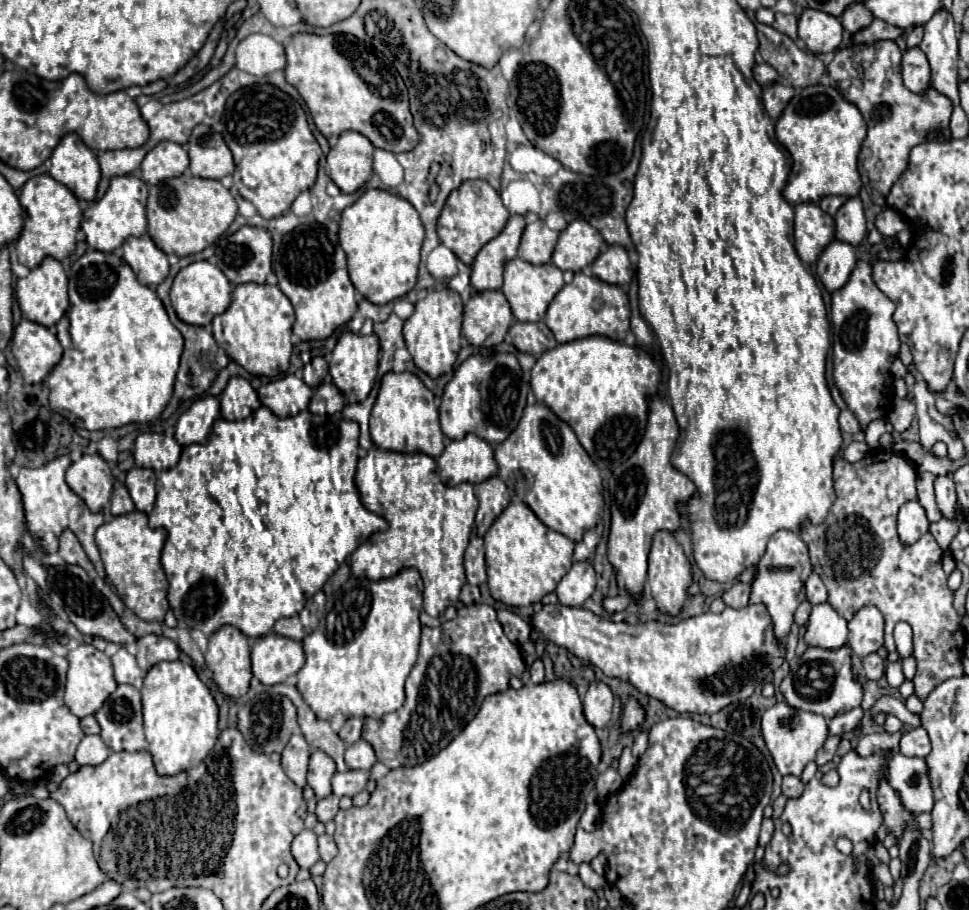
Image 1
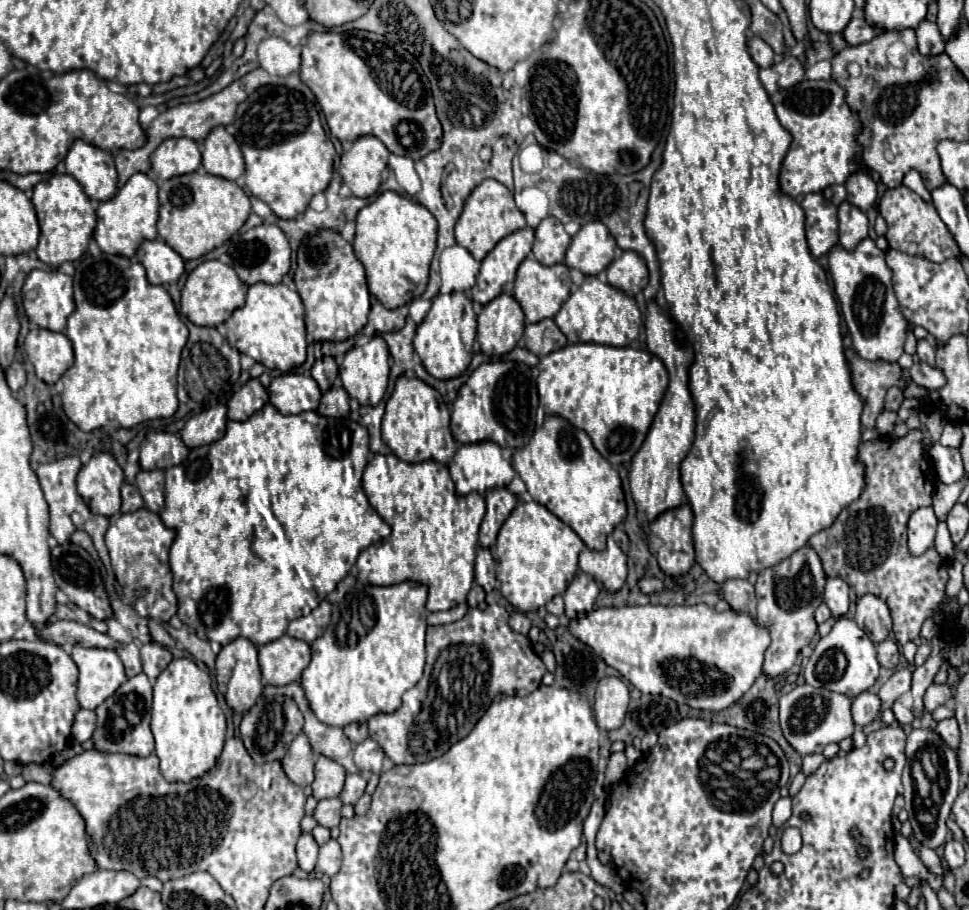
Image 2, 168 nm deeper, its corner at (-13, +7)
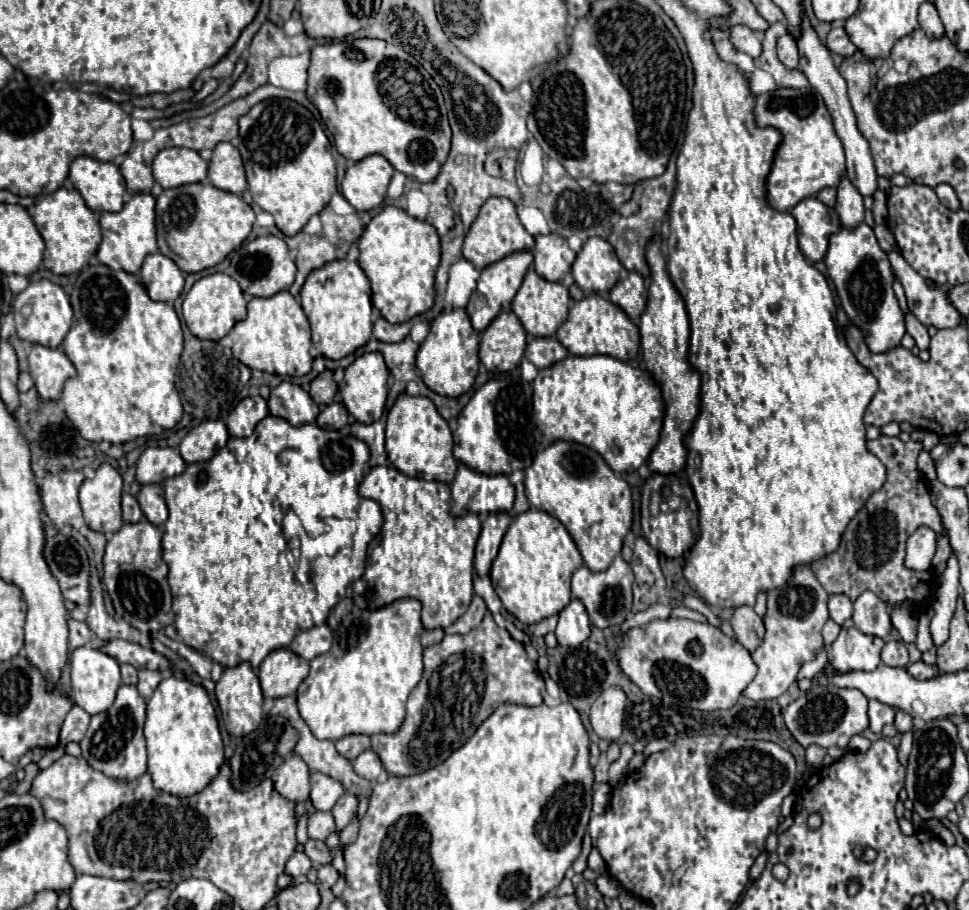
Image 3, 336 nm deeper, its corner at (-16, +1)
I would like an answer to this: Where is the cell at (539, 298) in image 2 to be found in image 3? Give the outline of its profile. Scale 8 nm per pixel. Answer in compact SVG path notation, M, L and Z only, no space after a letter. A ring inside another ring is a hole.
M530 268L524 276L524 282L518 294L512 300L512 312L520 318L524 330L532 336L554 336L558 326L566 320L570 308L570 294L562 282L548 282L540 278L534 268Z

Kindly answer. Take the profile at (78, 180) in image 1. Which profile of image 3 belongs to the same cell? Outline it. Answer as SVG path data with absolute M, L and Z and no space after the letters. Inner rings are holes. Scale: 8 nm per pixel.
M78 156L70 164L74 188L94 212L120 212L126 184L120 168L112 162L100 162L90 156Z

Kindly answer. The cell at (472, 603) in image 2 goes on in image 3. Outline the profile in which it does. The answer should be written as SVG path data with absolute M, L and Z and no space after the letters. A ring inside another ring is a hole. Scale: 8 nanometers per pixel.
M474 596L470 608L468 608L452 626L448 626L444 632L446 632L446 634L466 634L466 632L470 632L472 628L476 628L476 626L482 622L486 610L488 610L488 608L486 608L484 600L482 600L480 596Z

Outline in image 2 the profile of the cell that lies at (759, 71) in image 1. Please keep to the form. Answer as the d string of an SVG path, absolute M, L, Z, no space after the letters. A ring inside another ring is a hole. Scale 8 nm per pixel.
M751 36L751 38L747 38L747 50L749 50L749 54L751 54L751 58L753 58L753 62L757 64L757 66L761 66L761 68L767 68L767 66L771 66L773 64L773 50L769 48L769 44L765 44L761 38L757 38L757 36Z

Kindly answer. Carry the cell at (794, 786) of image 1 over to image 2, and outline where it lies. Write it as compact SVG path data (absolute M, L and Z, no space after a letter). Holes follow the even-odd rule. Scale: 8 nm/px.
M807 754L807 756L803 758L803 774L805 774L805 776L813 774L823 762L825 762L825 756L823 756L823 754Z

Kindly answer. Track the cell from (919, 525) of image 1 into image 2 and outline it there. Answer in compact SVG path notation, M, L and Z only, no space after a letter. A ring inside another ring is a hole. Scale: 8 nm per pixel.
M919 508L909 518L909 552L913 556L921 556L925 550L933 546L937 530L937 518L933 508Z

